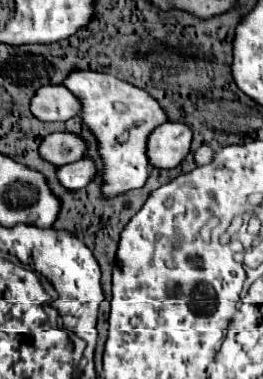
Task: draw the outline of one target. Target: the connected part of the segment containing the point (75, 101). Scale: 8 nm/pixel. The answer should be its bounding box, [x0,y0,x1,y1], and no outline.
[31,84,83,122]

